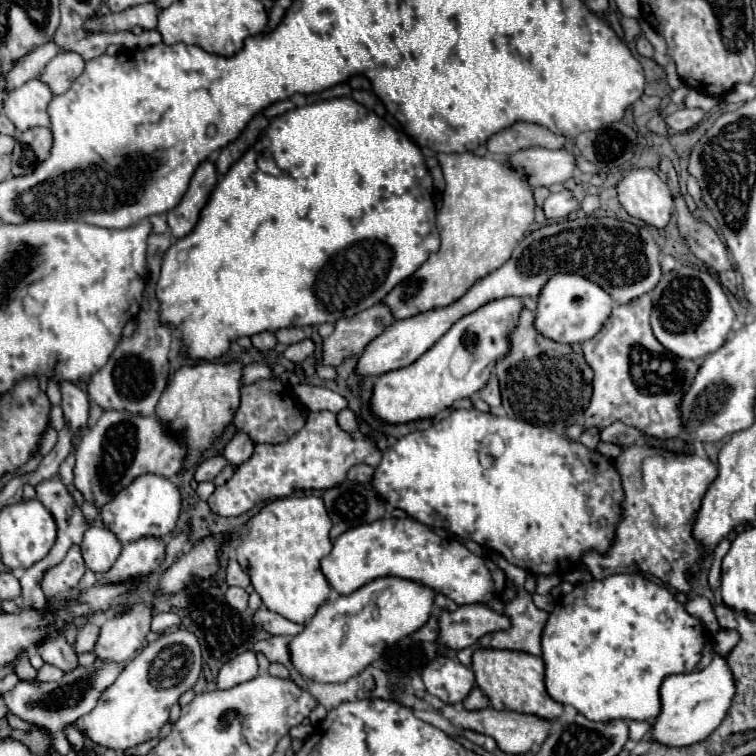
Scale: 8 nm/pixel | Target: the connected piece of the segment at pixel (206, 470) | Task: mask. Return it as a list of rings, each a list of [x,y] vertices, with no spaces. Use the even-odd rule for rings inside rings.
[[[221,455],[211,457],[211,459],[205,459],[205,461],[201,461],[201,463],[197,465],[193,477],[195,477],[195,481],[199,481],[199,483],[201,483],[201,481],[213,481],[225,465],[227,465],[227,463],[225,463],[225,459],[223,459]]]

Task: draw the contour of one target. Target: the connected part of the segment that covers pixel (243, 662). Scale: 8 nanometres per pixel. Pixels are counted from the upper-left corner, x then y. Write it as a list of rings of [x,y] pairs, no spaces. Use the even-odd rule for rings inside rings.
[[[245,651],[221,667],[219,677],[217,677],[217,687],[231,689],[239,683],[251,681],[253,677],[257,677],[257,673],[259,673],[259,665],[257,665],[255,653]]]

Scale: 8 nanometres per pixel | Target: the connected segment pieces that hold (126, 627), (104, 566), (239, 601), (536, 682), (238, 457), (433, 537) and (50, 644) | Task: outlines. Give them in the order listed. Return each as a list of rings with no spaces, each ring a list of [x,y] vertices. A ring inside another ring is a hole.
[[[133,603],[133,611],[105,619],[95,643],[95,657],[107,663],[125,663],[141,647],[151,625],[151,607],[147,603]]]
[[[89,527],[81,543],[85,565],[95,573],[107,573],[121,553],[119,539],[105,527]]]
[[[229,587],[227,593],[225,593],[225,597],[227,597],[227,603],[229,603],[233,609],[237,609],[237,611],[245,611],[245,609],[247,609],[249,593],[247,593],[245,589],[241,589],[241,587]]]
[[[479,649],[473,653],[475,681],[485,691],[493,709],[507,709],[525,715],[537,715],[545,721],[555,721],[563,715],[563,705],[553,701],[545,691],[545,665],[541,657],[521,651]]]
[[[237,433],[237,435],[227,443],[227,447],[223,449],[223,457],[225,457],[233,467],[245,463],[245,461],[251,457],[251,453],[253,453],[253,441],[251,441],[245,433]]]
[[[383,517],[383,519],[373,521],[373,523],[365,523],[365,525],[359,525],[359,527],[345,531],[343,535],[339,535],[335,539],[331,553],[321,559],[321,569],[327,577],[327,581],[331,583],[331,587],[339,595],[349,595],[373,579],[391,575],[391,577],[401,577],[401,579],[421,583],[421,585],[433,589],[435,593],[443,593],[445,597],[449,597],[457,605],[471,605],[471,603],[487,605],[493,597],[499,597],[507,585],[505,573],[499,567],[495,567],[493,561],[471,553],[457,539],[443,537],[443,535],[435,533],[431,527],[425,527],[409,517]]]
[[[61,635],[49,637],[45,643],[41,643],[37,647],[37,651],[39,651],[39,655],[43,657],[45,663],[51,663],[51,665],[59,667],[63,673],[71,673],[79,665],[77,653],[67,643],[67,639],[61,637]]]

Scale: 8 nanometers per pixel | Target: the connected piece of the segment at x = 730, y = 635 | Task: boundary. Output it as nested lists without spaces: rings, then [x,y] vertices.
[[[721,629],[715,637],[713,637],[713,645],[715,645],[715,651],[719,655],[729,655],[729,651],[739,643],[741,635],[735,631],[735,629]]]

